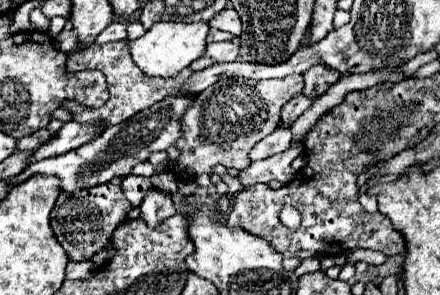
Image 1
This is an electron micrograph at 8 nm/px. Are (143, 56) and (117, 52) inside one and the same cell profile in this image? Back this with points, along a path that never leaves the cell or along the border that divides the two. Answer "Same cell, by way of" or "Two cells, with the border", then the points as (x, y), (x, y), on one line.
Two cells, with the border (127, 42), (133, 62), (150, 77), (176, 78), (183, 70), (189, 68)

